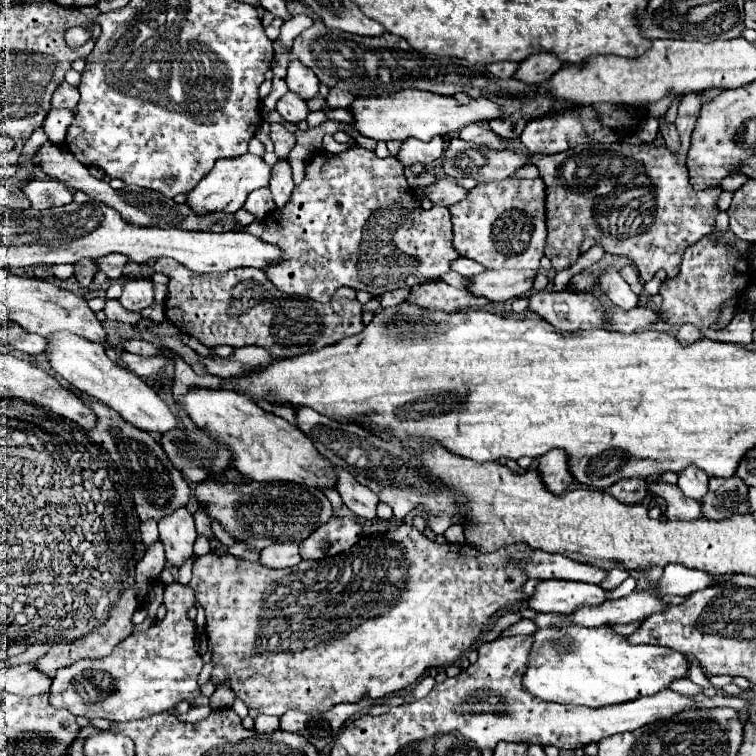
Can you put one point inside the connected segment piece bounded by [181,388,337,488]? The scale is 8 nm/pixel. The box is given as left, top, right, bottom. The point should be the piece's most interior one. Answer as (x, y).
(267, 448)

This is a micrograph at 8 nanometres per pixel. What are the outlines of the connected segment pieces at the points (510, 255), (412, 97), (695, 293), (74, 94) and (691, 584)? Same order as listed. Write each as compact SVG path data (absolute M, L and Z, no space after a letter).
M541 178L477 184L467 196L449 206L453 222L453 248L485 268L539 270L547 228L545 228L545 184Z
M399 90L397 94L381 94L381 96L373 96L373 98L361 98L355 96L353 106L349 106L349 110L353 112L353 124L359 130L359 134L373 138L373 140L407 140L407 138L419 138L423 142L431 140L433 136L443 136L443 134L451 134L451 132L459 132L463 126L471 124L471 122L487 122L493 118L501 116L501 106L497 106L493 100L489 98L477 98L471 100L465 106L459 106L457 100L453 96L439 96L433 92L425 92L425 90Z
M731 232L723 234L723 238L719 242L711 242L711 236L703 238L701 242L689 246L683 254L683 262L681 262L681 274L673 280L665 280L661 284L659 294L663 296L663 304L659 310L661 320L673 324L673 326L681 326L681 324L695 324L699 326L713 326L717 324L717 316L719 316L719 306L729 300L735 298L743 286L749 284L749 280L753 278L753 270L749 266L749 262L745 258L741 258L737 254L737 250L727 248L727 242L733 242L735 236Z
M63 82L55 94L53 94L53 102L51 102L51 108L69 108L73 110L79 102L79 90L75 86L69 86L67 82Z
M667 564L661 576L661 594L687 596L713 586L713 576L701 570L691 570L681 564Z

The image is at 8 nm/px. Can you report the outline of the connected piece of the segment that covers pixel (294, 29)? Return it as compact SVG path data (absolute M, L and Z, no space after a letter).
M301 14L301 16L295 16L295 18L287 20L287 22L283 24L283 28L281 28L279 42L283 42L285 50L289 50L289 52L291 52L293 40L295 40L295 38L305 30L305 28L309 28L309 26L311 26L311 18L309 18L309 16L305 16L305 14Z

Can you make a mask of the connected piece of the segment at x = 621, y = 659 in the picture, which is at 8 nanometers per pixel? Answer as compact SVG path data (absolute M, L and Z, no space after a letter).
M551 626L551 640L543 640L545 630L535 636L537 644L531 648L523 686L533 696L547 702L587 708L621 704L669 688L673 680L685 678L689 668L689 660L681 652L659 646L633 646L611 626Z

